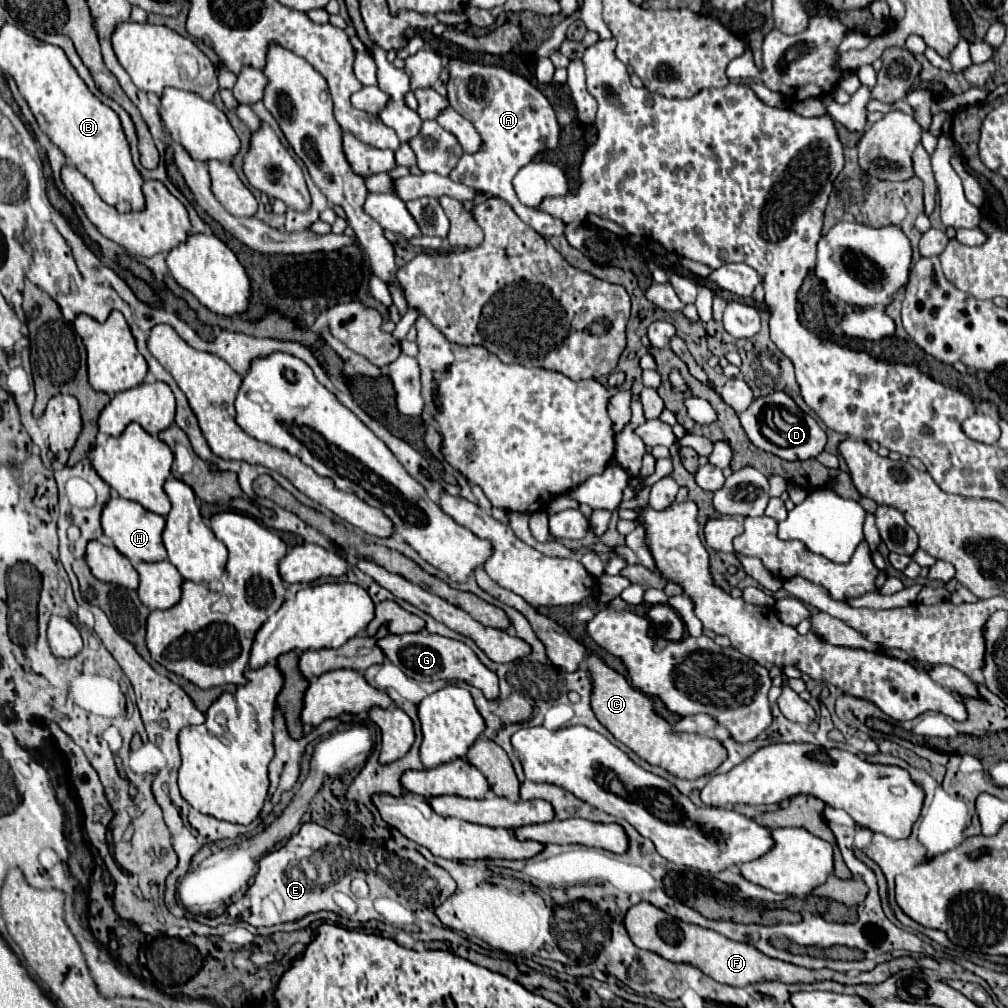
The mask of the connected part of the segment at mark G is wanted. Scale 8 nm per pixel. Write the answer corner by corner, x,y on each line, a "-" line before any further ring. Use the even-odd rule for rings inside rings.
418,631
418,633
404,633
404,635
386,635
384,639
378,641
384,657
406,669
406,675
414,681
438,681
438,679
460,679
466,681
472,687
478,687
488,701
494,701
498,693
498,677
490,669
486,669
476,653
462,641
446,639
440,635
432,635
428,631

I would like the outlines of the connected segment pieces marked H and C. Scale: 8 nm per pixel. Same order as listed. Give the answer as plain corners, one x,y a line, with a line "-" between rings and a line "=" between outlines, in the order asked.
112,495
110,501
104,505
102,509
102,531
108,539
112,539
114,547
128,557
132,563
140,563
140,561
162,561
166,559
166,549
162,543
162,529
166,519
162,515
156,515
152,511
146,511
142,505
122,499
118,495
=
588,655
586,665
592,679
592,711
596,713
596,719
614,735
614,739
632,749
640,759
662,767
680,779
698,779
708,775
726,759
726,749
716,739
694,733
676,733
668,721
652,711
650,699
634,689
620,673
606,667
602,659

